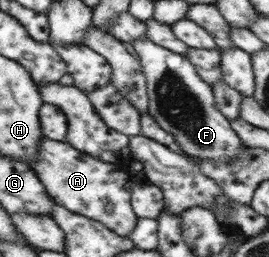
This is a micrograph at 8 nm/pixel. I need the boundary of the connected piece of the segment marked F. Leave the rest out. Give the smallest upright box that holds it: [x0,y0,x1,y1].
[132,39,249,162]

